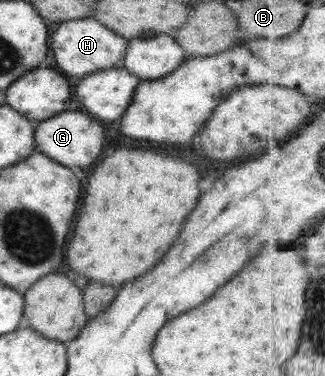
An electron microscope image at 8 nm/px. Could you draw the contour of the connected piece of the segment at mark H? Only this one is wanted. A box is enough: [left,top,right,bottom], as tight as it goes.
[49,17,125,78]

